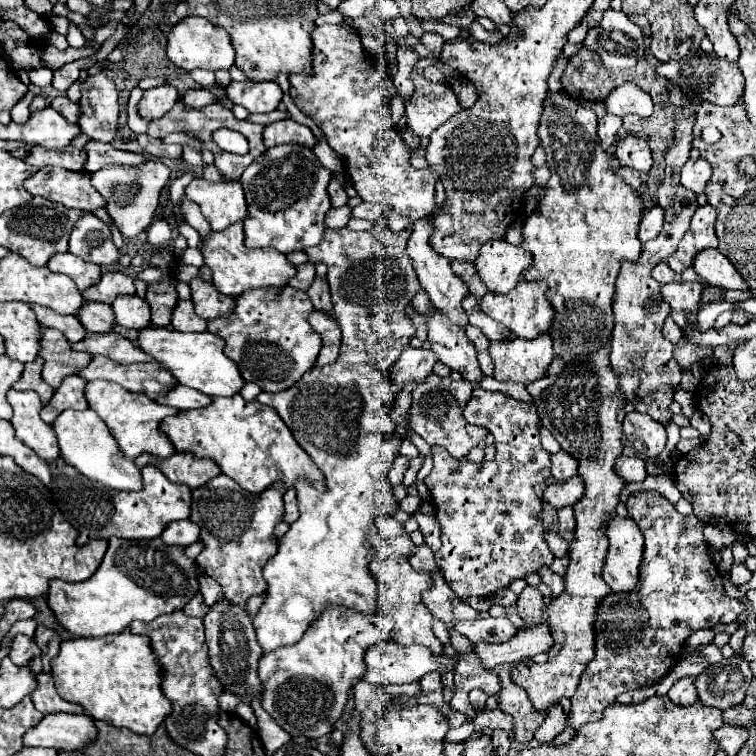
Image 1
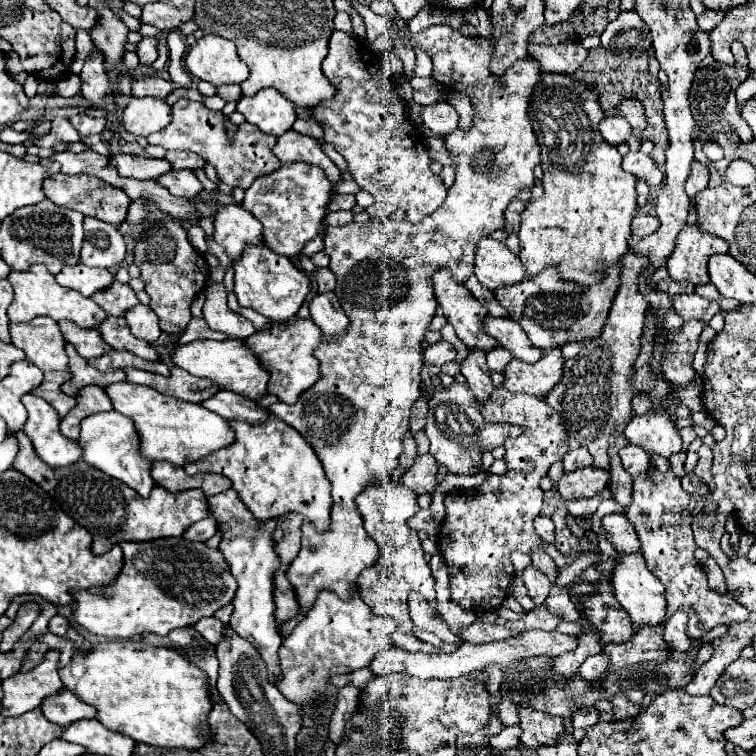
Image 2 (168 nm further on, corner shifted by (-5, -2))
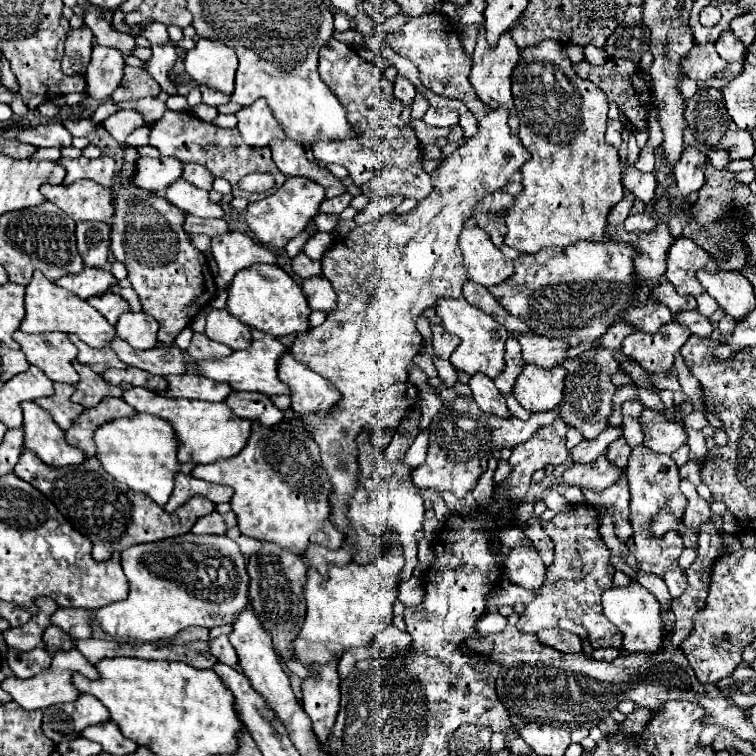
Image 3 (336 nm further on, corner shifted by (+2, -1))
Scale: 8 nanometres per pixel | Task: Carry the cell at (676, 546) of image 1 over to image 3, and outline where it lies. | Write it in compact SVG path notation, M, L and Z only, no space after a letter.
M636 446L628 458L628 468L626 468L626 478L628 478L628 486L630 486L630 524L632 524L632 536L626 540L628 550L636 556L640 570L642 572L652 572L660 578L664 578L664 582L668 584L668 590L672 598L679 597L686 586L686 574L684 570L678 566L678 556L684 550L682 544L682 536L678 532L666 532L664 536L654 536L652 534L652 516L656 516L656 512L670 508L674 516L682 518L684 510L688 506L686 496L680 492L680 476L678 476L678 466L674 464L674 460L670 456L664 454L654 454L648 452L648 448L644 446Z

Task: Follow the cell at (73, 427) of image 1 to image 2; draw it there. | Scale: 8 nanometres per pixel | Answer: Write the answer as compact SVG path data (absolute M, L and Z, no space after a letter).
M119 411L95 413L81 421L81 435L77 441L83 449L83 461L101 469L103 473L123 481L131 489L135 489L141 497L147 497L155 487L151 477L151 461L139 451L139 435L129 417L123 417Z

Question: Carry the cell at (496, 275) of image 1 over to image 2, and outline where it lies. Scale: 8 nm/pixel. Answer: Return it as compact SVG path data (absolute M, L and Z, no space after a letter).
M485 237L477 243L475 251L475 275L479 283L495 291L505 285L515 285L525 279L523 263L513 255L505 243Z

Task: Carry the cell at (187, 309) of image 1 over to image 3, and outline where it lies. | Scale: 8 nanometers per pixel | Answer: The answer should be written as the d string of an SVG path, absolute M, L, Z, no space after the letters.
M194 332L192 336L192 342L190 342L190 348L188 348L188 354L192 356L192 360L200 360L200 358L208 358L208 356L216 356L216 354L222 354L224 356L230 352L228 346L220 344L220 342L214 342L210 340L206 334L200 334L200 332Z

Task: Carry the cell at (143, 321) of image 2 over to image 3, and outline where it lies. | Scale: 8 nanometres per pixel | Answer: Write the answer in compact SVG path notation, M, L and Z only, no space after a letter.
M124 312L116 324L116 334L140 350L156 346L156 332L158 322L146 312Z

